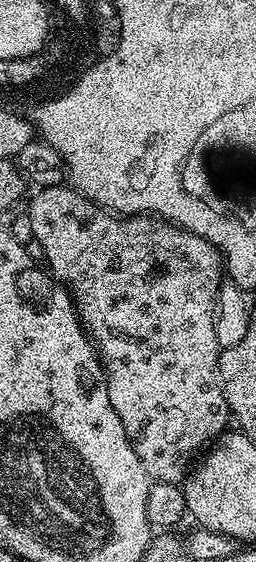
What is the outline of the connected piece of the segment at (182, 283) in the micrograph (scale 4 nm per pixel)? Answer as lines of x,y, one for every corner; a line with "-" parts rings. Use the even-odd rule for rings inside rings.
67,184
39,190
35,195
37,197
29,203
26,209
32,228
32,241
40,244
40,249
44,252
45,259
48,260
49,267
47,268
51,276
72,294
76,316
80,318
80,324
84,326
84,331
88,334
104,366
110,403
114,411
118,411
118,419
122,419
122,427
126,427
126,435
134,447
134,455
142,459
142,467
148,472
153,482
165,481
171,485
183,482
190,472
190,466
193,464
192,456
195,455
196,449
203,450
209,443
215,442
230,425
228,404
224,398
224,390
220,387
218,376
218,362
222,348
215,339
216,297
226,277
224,258
221,257
219,249
216,249
205,237
194,235
155,215
117,215
95,205
93,201
89,201
77,189

